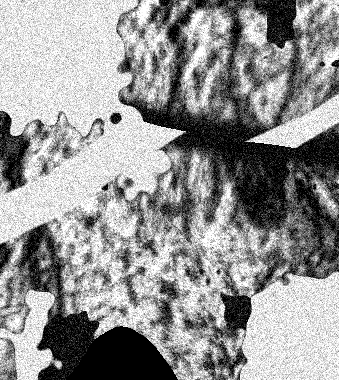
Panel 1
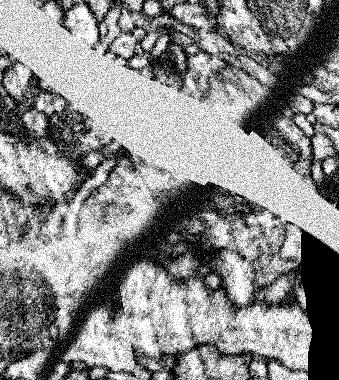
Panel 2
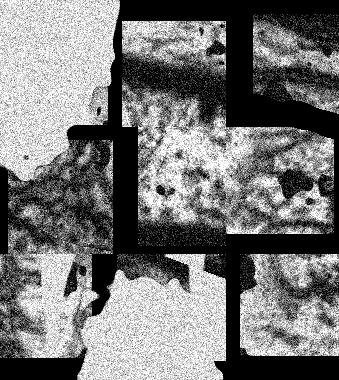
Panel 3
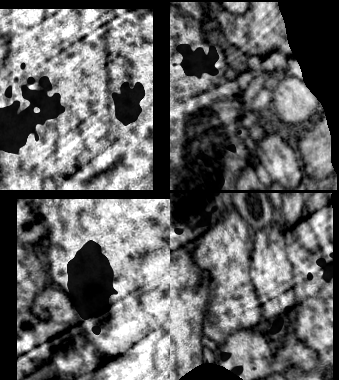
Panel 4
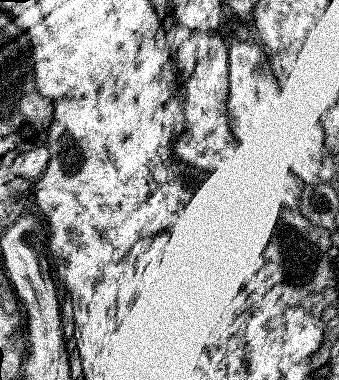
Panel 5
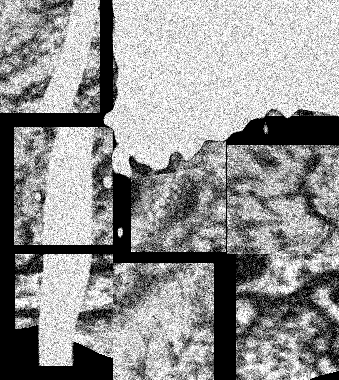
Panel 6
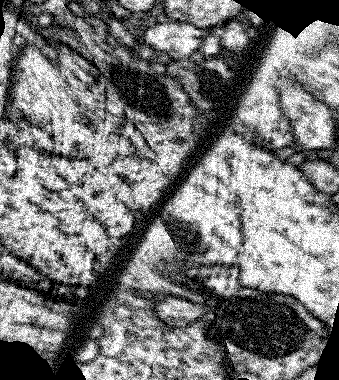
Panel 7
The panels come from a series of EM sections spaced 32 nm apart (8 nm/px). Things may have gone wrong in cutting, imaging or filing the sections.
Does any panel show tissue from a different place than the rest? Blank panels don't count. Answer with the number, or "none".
2

